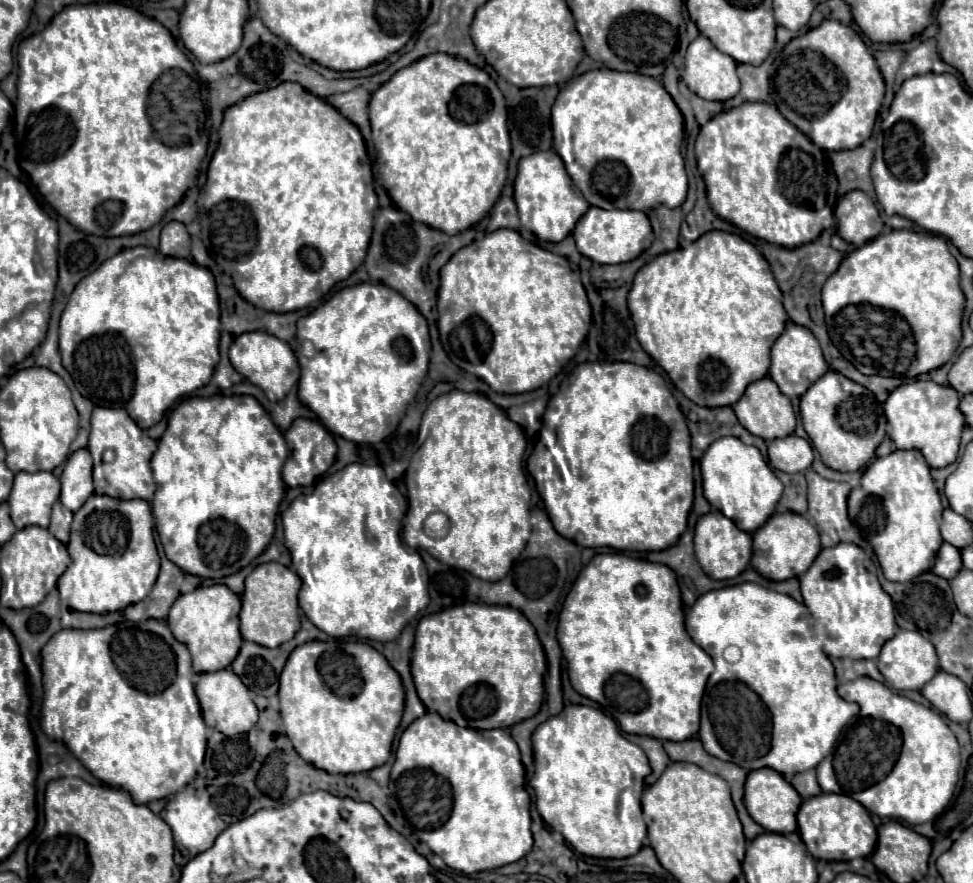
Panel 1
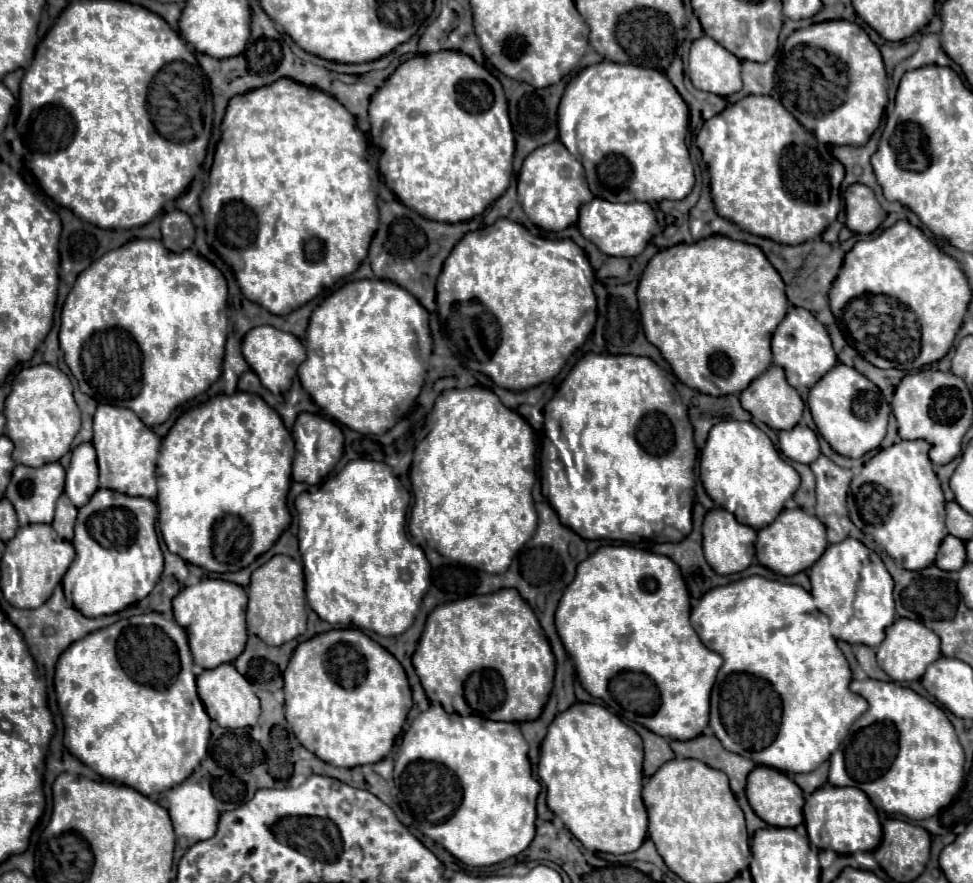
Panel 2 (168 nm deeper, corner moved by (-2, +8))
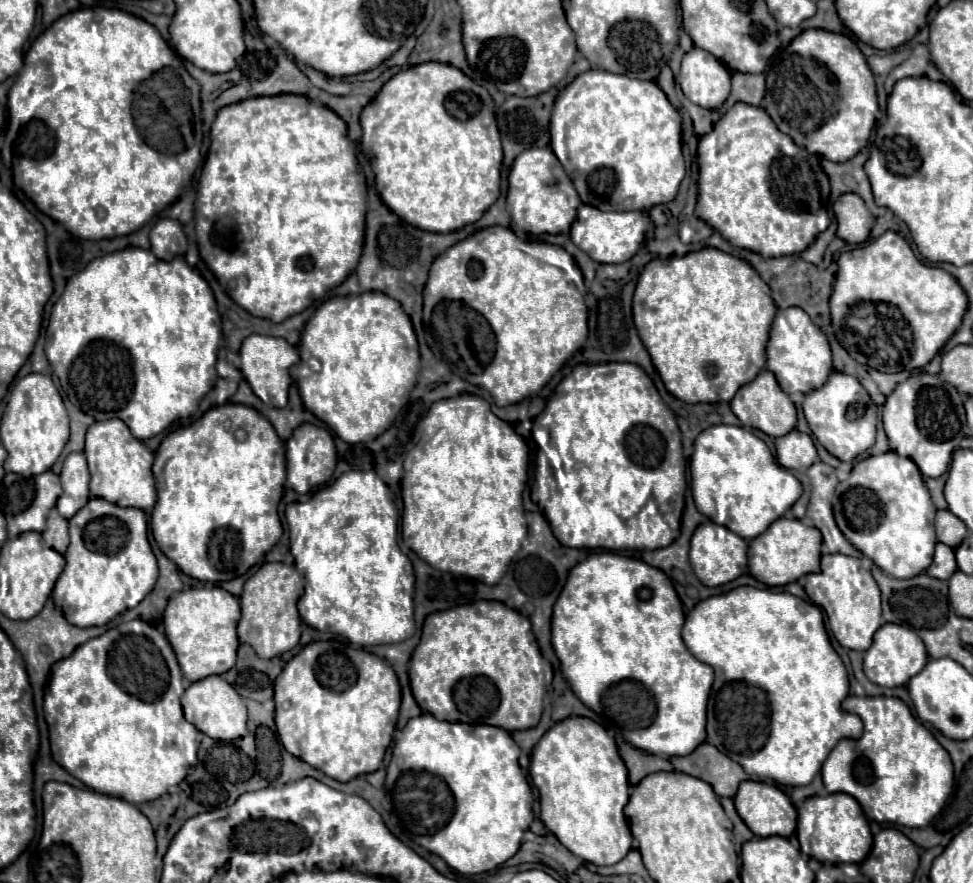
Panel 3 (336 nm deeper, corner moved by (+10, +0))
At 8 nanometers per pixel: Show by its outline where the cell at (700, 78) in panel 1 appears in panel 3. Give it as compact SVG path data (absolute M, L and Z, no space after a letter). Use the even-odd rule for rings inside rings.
M692 48L682 58L680 72L675 79L684 96L702 108L720 108L730 94L730 70L718 58L714 58L710 52L702 48Z

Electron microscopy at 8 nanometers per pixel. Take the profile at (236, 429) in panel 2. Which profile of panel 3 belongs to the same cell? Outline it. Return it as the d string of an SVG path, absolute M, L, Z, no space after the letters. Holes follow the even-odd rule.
M214 406L196 422L170 432L156 450L154 478L158 500L150 520L152 536L174 564L196 580L224 582L242 576L282 536L278 502L284 494L286 480L284 442L272 424L250 406Z

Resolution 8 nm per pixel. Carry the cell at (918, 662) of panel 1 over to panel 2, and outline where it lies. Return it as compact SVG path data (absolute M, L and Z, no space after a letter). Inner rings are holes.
M898 618L890 630L886 630L884 642L878 646L876 660L878 666L894 680L894 682L910 682L920 680L928 668L930 662L940 658L940 638L928 630L922 622L910 620L910 618Z

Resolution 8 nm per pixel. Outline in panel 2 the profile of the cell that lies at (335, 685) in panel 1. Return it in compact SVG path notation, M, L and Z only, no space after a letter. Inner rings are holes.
M356 628L330 630L302 642L284 670L286 720L298 742L338 768L376 764L402 732L412 692L402 664Z

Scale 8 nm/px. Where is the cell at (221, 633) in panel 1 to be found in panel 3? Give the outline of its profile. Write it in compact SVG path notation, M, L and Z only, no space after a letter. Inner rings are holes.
M190 588L170 598L164 612L164 630L176 652L184 678L196 682L212 674L224 674L230 666L234 666L238 650L238 618L238 598L222 588Z

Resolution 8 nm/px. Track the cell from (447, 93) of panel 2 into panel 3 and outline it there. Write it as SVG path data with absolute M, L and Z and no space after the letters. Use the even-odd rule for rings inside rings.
M424 62L418 66L412 66L408 70L400 70L396 76L392 76L382 90L376 94L376 98L362 110L360 114L360 126L362 126L362 137L360 145L362 152L369 159L374 176L376 176L376 190L384 204L398 214L404 222L416 224L420 230L430 230L430 232L454 232L460 230L466 224L476 222L500 196L500 166L503 161L503 150L496 118L494 118L494 102L486 88L478 86L474 80L470 80L462 70L450 66L450 64L440 64L440 62Z

